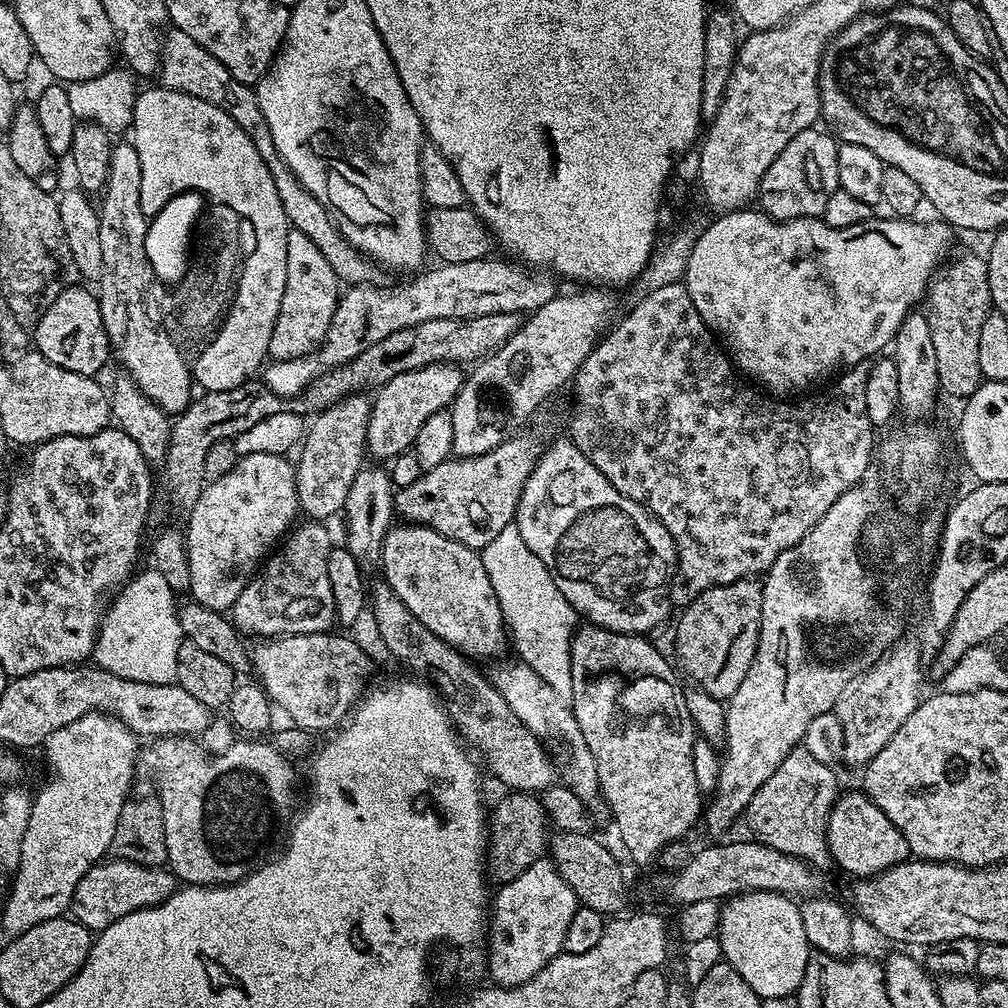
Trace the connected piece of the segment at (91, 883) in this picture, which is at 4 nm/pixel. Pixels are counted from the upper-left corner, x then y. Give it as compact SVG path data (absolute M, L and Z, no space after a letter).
M108 858L94 865L93 868L84 875L82 882L78 882L78 886L72 895L72 907L70 912L78 923L88 928L89 932L99 934L103 932L104 929L109 928L114 922L126 918L126 914L134 914L143 908L153 908L162 902L166 902L168 898L176 893L177 887L178 881L176 874L167 867L151 868L150 866L138 866L134 862Z

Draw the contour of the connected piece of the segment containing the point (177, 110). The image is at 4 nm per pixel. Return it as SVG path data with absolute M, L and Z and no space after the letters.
M155 87L145 92L143 89L137 95L130 125L130 143L138 150L142 166L144 215L152 218L155 212L163 213L168 196L180 192L180 188L208 188L216 196L230 198L240 212L248 212L258 222L258 258L244 272L240 300L236 300L230 326L222 328L214 343L199 349L196 364L194 360L194 380L204 392L234 390L234 386L253 379L268 356L274 318L278 318L282 290L286 290L286 238L290 225L286 210L282 210L282 198L278 198L278 186L274 186L274 178L246 130L230 114L218 110L218 106L210 106L202 98Z

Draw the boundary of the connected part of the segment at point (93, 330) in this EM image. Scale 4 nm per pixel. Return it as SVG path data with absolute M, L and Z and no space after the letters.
M73 286L62 290L58 294L58 298L54 298L54 302L50 302L50 306L35 326L34 348L50 362L54 362L54 366L62 366L62 370L70 370L74 374L82 374L83 376L96 376L103 370L108 356L110 360L110 345L102 322L102 310L97 293L93 289L91 292L88 288L80 287Z

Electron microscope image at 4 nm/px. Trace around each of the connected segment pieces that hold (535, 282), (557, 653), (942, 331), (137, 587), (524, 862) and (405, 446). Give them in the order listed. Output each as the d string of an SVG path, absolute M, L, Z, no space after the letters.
M492 259L457 264L441 263L436 266L440 268L433 272L421 271L417 280L412 280L401 288L388 289L367 282L349 287L337 302L330 330L326 330L326 338L315 353L293 360L269 363L262 372L264 384L270 386L274 394L295 398L303 393L308 383L319 376L322 370L339 368L341 364L358 358L358 354L362 354L362 350L366 350L374 342L382 342L382 338L403 328L438 318L469 320L475 316L499 312L531 314L540 311L542 306L546 306L546 302L556 299L558 289L551 280L551 275L529 270L507 259Z
M515 523L505 526L505 529L485 546L482 559L486 566L486 574L490 578L490 586L494 586L494 594L502 606L511 647L516 647L515 655L523 664L530 666L530 670L534 670L534 674L538 674L542 682L547 682L563 700L571 701L574 690L572 637L576 635L578 613L570 606L570 602L566 602L562 590L554 586L554 578L550 578L550 570L546 570L542 558L538 558L538 554L534 554L534 550L530 550L530 546L522 542L522 534L516 529Z
M968 252L965 256L953 255L933 275L922 301L924 317L930 322L930 338L934 342L934 358L938 362L940 392L948 396L967 398L982 383L978 366L978 338L982 322L993 311L990 294L988 262L983 255Z
M137 571L123 585L122 591L119 593L121 596L117 598L116 602L114 600L107 609L106 617L103 619L96 637L94 660L99 667L110 671L111 674L120 675L123 679L142 682L142 678L154 678L154 672L156 672L158 684L175 684L178 670L178 646L182 639L178 596L166 582L166 578L162 578L160 572L147 571Z
M507 793L488 818L489 846L486 850L486 866L489 875L497 883L508 883L540 860L548 850L550 830L548 817L541 801L533 793Z
M455 363L431 364L398 378L390 378L384 387L375 393L368 423L368 443L366 452L369 457L377 456L377 461L391 462L403 452L409 451L418 438L426 418L435 412L443 412L455 399L465 379L465 373Z

